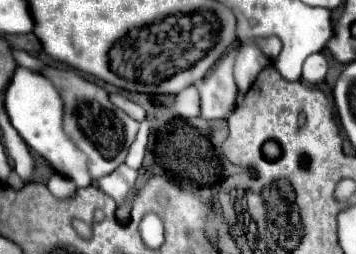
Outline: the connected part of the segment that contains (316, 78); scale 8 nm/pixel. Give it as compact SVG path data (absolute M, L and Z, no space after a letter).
M321 52L311 54L303 66L303 80L309 84L321 84L325 80L327 68L329 68L329 62L327 62L325 54L321 54Z

